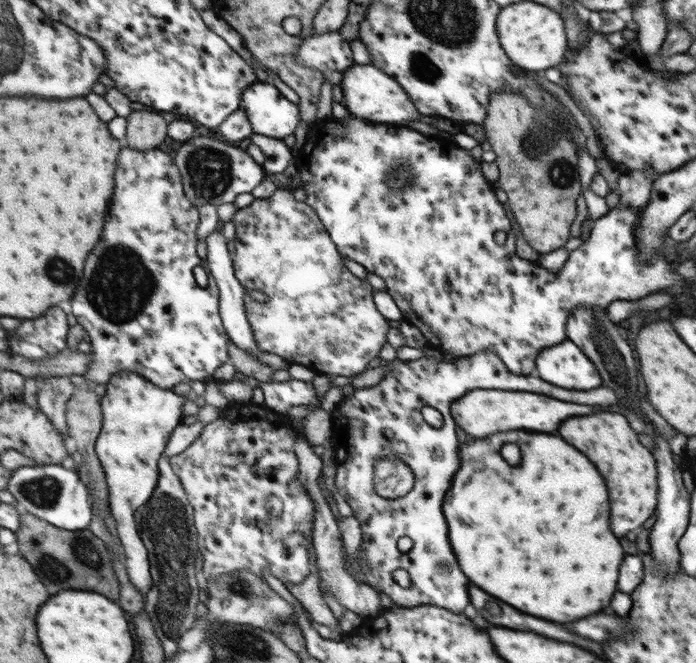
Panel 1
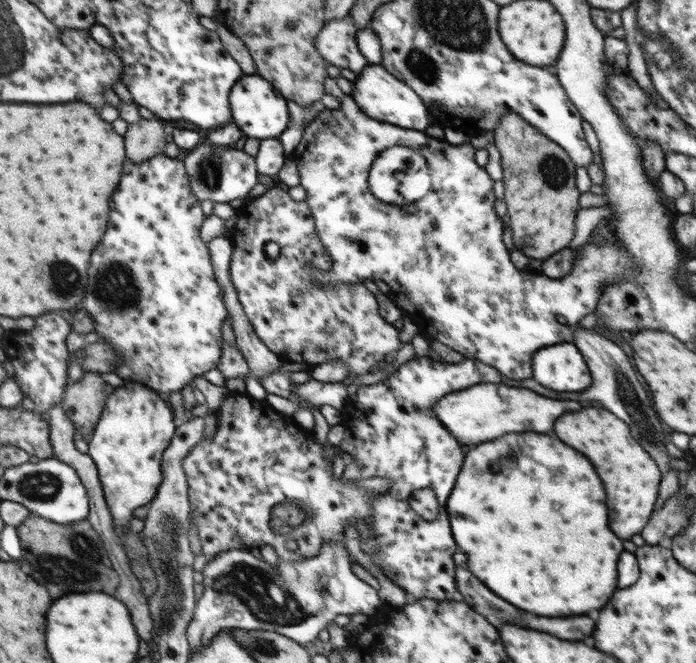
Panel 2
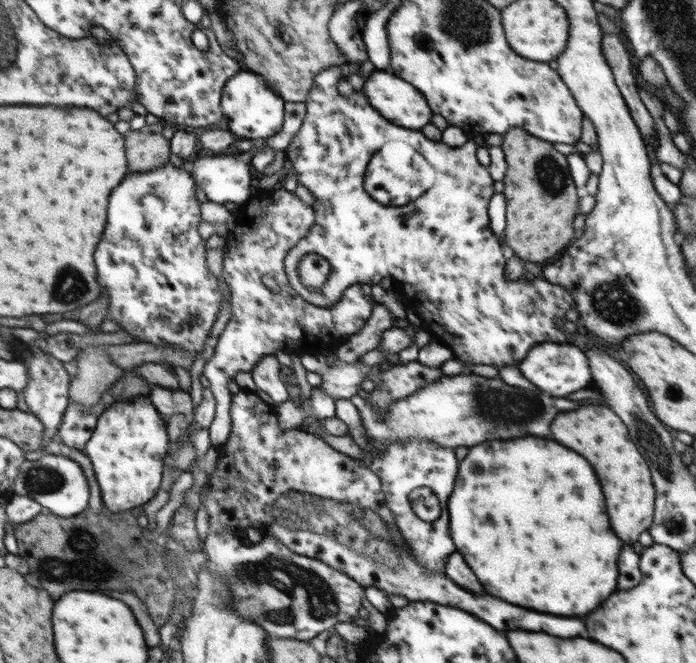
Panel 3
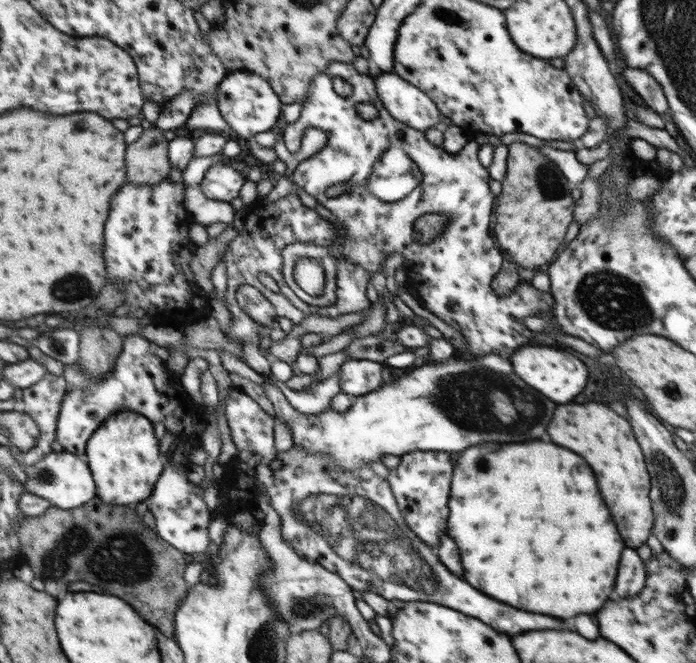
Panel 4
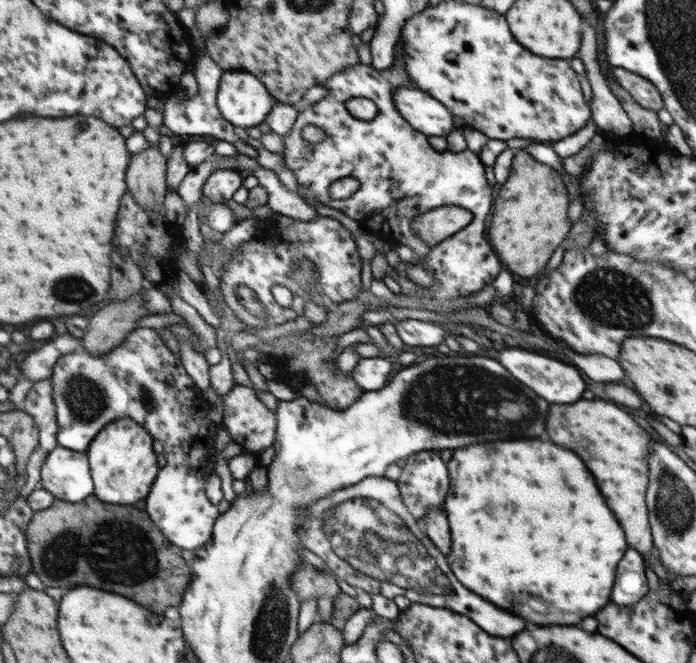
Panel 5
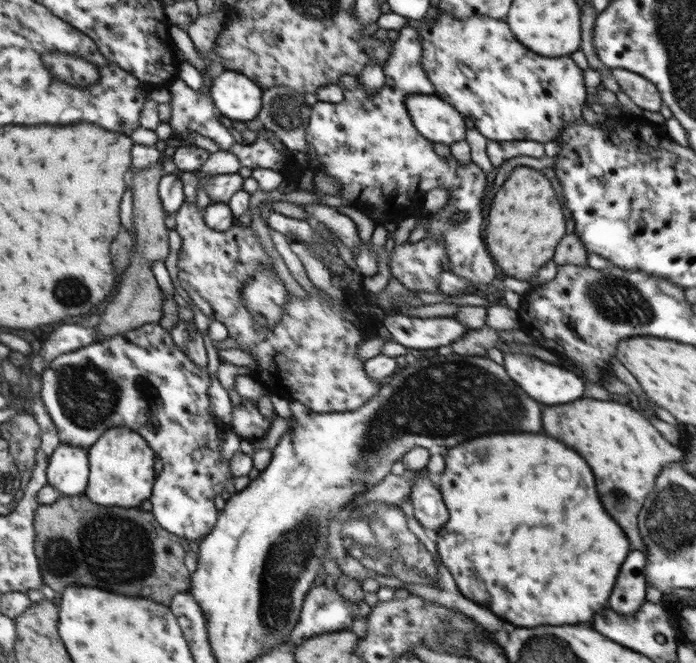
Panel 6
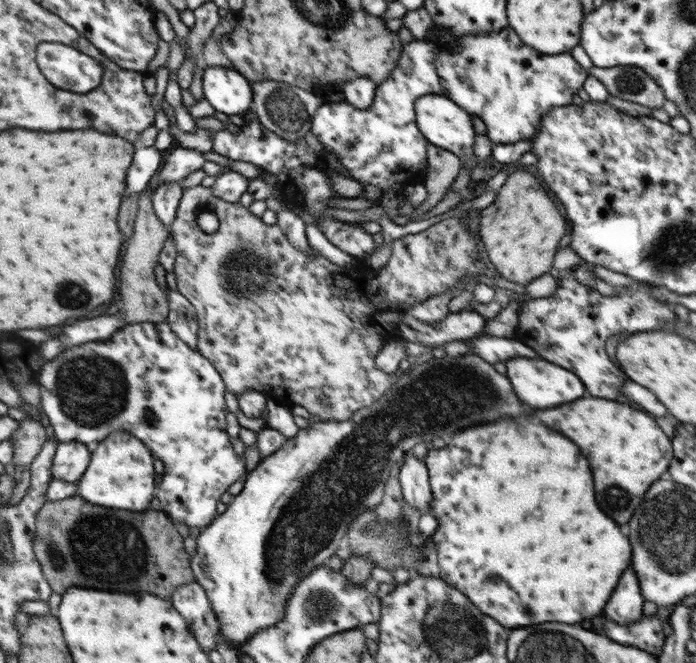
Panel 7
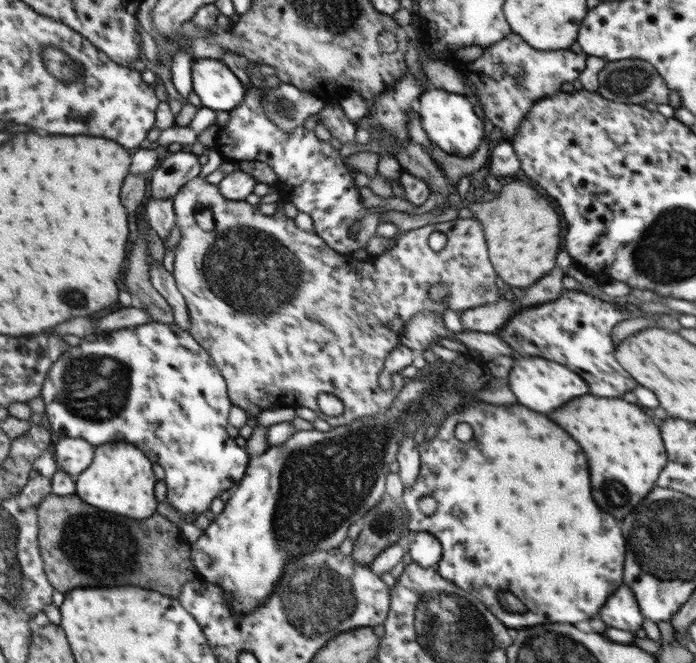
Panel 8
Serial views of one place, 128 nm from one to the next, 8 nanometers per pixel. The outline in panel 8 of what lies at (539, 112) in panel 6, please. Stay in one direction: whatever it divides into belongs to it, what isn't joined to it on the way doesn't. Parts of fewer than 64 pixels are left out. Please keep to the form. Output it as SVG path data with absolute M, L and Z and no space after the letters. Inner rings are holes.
M510 31L510 34L494 43L491 47L483 48L482 55L459 70L463 73L462 76L469 80L466 90L467 96L472 99L472 102L478 102L484 110L486 119L490 120L494 127L502 131L504 140L510 140L514 137L514 133L518 131L520 123L524 117L528 115L528 110L537 100L543 99L545 96L554 96L563 90L562 84L566 82L574 82L581 72L586 68L587 55L576 54L570 49L562 49L558 51L536 50L532 48L525 40L522 40L516 33Z

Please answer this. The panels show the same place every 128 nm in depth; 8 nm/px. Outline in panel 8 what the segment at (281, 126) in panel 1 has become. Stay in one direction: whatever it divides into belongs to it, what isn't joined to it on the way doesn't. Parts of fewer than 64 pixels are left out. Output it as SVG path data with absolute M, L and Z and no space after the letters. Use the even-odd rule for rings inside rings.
M196 59L191 73L193 91L203 107L227 113L240 107L247 93L246 87L222 60Z

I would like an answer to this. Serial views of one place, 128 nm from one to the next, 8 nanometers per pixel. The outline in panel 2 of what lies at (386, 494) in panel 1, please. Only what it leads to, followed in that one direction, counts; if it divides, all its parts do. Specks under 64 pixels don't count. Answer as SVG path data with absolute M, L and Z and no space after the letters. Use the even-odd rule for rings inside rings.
M232 394L221 402L221 412L217 421L217 431L210 439L202 438L198 446L194 446L192 450L182 459L182 468L184 469L187 485L188 496L193 509L193 519L195 520L196 528L198 528L198 536L202 546L202 553L206 557L207 562L214 560L219 554L222 554L225 550L248 550L261 549L265 544L270 544L274 548L277 556L284 561L292 562L293 560L301 561L304 558L312 558L321 551L322 543L326 541L340 541L343 547L346 549L344 538L344 526L345 524L357 525L357 520L365 520L371 529L371 535L367 544L361 541L361 549L365 556L369 556L374 564L382 569L385 576L387 574L387 564L380 558L380 552L373 552L373 548L377 547L377 540L375 540L375 530L373 528L373 516L371 508L371 500L389 491L391 488L390 480L384 477L370 477L361 478L361 480L355 480L355 482L347 482L342 477L334 479L332 475L332 460L324 458L324 446L318 442L318 439L313 433L303 430L293 418L279 413L274 409L266 400L254 399L247 394Z

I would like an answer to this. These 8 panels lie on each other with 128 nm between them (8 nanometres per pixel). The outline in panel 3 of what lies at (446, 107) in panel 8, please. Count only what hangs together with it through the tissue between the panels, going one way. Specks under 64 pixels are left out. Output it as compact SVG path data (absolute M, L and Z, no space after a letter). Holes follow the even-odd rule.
M372 71L365 80L362 91L367 96L372 108L398 127L421 131L421 128L432 122L432 109L428 107L422 93L409 82L394 76L390 71Z

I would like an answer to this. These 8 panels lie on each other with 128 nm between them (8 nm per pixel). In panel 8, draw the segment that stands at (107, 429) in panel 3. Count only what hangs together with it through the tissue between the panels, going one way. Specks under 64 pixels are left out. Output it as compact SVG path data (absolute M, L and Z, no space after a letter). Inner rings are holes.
M116 441L96 447L95 460L82 474L75 476L75 494L93 507L110 510L136 520L156 514L152 460L136 445Z

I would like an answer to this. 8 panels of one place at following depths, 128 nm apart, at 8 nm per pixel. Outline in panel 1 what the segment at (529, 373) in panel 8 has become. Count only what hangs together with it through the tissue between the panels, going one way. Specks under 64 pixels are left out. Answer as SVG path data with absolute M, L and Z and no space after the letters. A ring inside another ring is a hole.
M568 338L554 348L542 350L536 368L546 382L566 390L592 390L602 384L596 366Z

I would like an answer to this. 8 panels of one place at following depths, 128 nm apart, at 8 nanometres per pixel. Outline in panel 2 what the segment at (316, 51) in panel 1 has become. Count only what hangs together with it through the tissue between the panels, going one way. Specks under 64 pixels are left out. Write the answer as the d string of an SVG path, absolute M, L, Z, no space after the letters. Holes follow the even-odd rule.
M350 14L346 18L331 19L316 35L315 47L329 65L358 74L369 62L358 50L357 32Z

